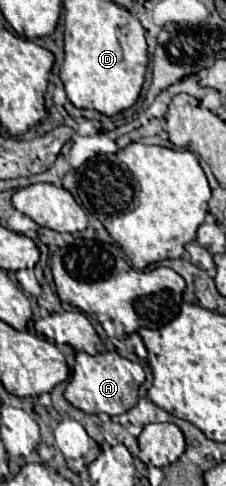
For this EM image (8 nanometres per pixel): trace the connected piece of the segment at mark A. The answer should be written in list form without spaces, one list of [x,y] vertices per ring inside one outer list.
[[[78,352],[64,398],[82,412],[88,412],[88,414],[106,412],[108,416],[118,416],[136,406],[138,388],[142,382],[144,382],[142,366],[138,362],[130,362],[122,358],[118,352],[104,352],[96,356]]]

